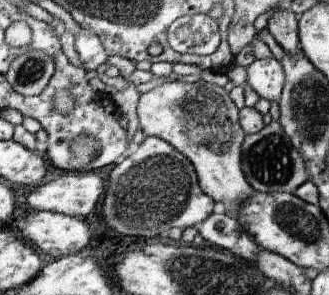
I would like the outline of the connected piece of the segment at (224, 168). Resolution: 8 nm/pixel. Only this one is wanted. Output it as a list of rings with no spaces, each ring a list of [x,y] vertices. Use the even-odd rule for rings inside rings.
[[[173,79],[140,94],[136,107],[136,114],[143,132],[147,136],[163,138],[185,154],[195,166],[196,173],[199,175],[199,184],[204,192],[209,194],[209,197],[219,199],[225,206],[225,213],[232,217],[238,216],[240,201],[255,191],[243,167],[246,156],[243,149],[245,149],[246,139],[249,138],[250,133],[245,133],[244,126],[241,125],[240,111],[241,105],[233,101],[233,93],[227,93],[221,85],[205,81],[185,83],[179,79]]]

